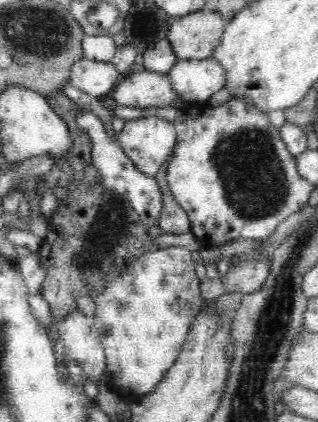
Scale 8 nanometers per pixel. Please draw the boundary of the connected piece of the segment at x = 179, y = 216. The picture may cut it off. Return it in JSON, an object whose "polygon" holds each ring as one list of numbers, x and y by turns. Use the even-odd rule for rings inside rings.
{"polygon":[[169,162,160,168,155,175,156,180,158,180,158,186,160,186,160,192,162,192,162,211,157,225,166,233,180,235,180,233,186,233,191,230,191,222,186,211,182,209,182,206,178,204,172,192,170,192,167,177,164,175,166,173,166,165,169,165]]}

